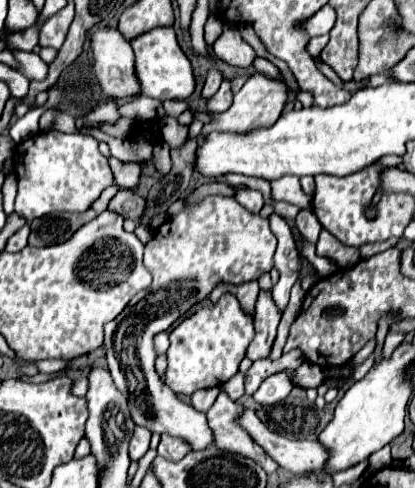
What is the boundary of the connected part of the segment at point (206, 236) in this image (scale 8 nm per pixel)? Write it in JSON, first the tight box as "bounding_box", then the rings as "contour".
{"bounding_box":[104,196,276,450],"contour":[[[208,196],[200,204],[182,210],[180,214],[176,214],[172,220],[164,222],[154,232],[152,242],[148,242],[146,250],[144,250],[144,266],[152,274],[152,284],[146,290],[140,290],[130,300],[130,304],[122,310],[122,314],[118,314],[110,324],[104,326],[104,344],[108,350],[106,360],[108,360],[110,374],[114,378],[116,388],[126,396],[132,420],[138,426],[144,426],[156,434],[170,434],[180,440],[186,440],[186,444],[190,444],[192,450],[204,450],[204,448],[214,446],[214,432],[210,432],[206,416],[202,412],[194,410],[184,400],[180,400],[160,380],[158,372],[154,370],[156,352],[154,352],[152,338],[154,338],[154,334],[168,330],[196,302],[204,300],[216,282],[224,280],[224,282],[232,282],[232,284],[242,284],[248,280],[258,280],[258,276],[262,272],[272,270],[274,250],[276,250],[276,236],[272,234],[268,220],[258,214],[248,212],[246,208],[242,208],[242,204],[238,204],[234,198],[228,198],[228,196]]]}

